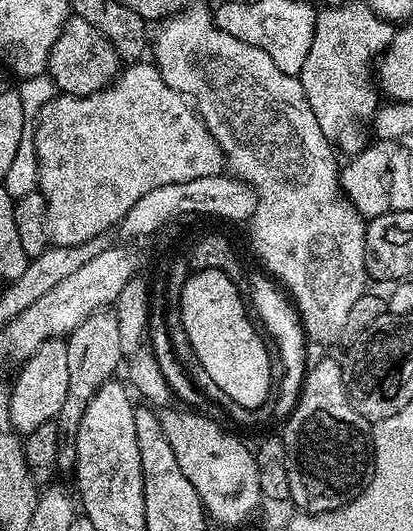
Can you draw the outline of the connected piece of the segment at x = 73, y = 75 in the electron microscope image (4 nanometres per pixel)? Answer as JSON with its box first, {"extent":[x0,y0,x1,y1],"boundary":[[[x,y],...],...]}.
{"extent":[47,16,119,98],"boundary":[[[73,16],[59,32],[49,53],[47,73],[62,94],[74,94],[82,98],[108,86],[119,73],[119,59],[115,48],[99,32],[91,28],[87,20]]]}

